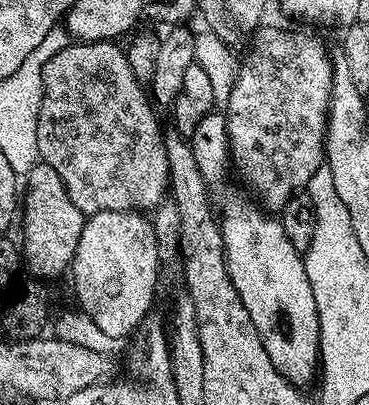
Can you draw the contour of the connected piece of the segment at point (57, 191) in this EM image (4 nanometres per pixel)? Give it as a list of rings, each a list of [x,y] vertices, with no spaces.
[[[44,163],[31,167],[27,181],[29,181],[29,214],[25,217],[25,239],[19,243],[24,268],[26,265],[33,272],[32,276],[37,279],[61,277],[64,273],[66,276],[75,259],[80,236],[83,235],[86,215],[71,203],[66,187],[53,167]]]

